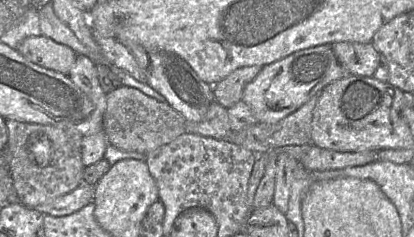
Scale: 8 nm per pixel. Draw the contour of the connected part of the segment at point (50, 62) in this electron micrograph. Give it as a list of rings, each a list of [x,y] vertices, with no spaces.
[[[43,35],[25,38],[17,51],[35,64],[63,74],[69,73],[78,55],[70,47]]]

